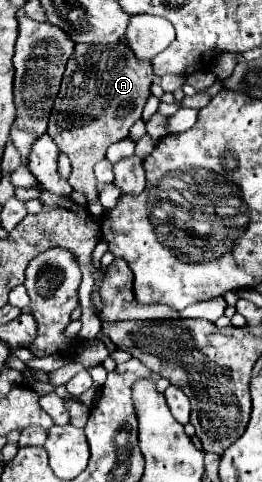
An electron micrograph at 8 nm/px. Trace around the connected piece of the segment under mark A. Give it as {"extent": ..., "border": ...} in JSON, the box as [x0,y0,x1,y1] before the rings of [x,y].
{"extent":[48,43,154,199],"border":[[[76,43],[74,53],[66,63],[62,85],[50,113],[48,135],[54,139],[60,151],[64,151],[72,163],[68,183],[72,189],[82,191],[86,199],[98,199],[94,165],[104,159],[106,149],[126,139],[130,127],[142,117],[142,109],[150,95],[150,83],[154,81],[150,61],[134,57],[128,45],[92,45]]]}

